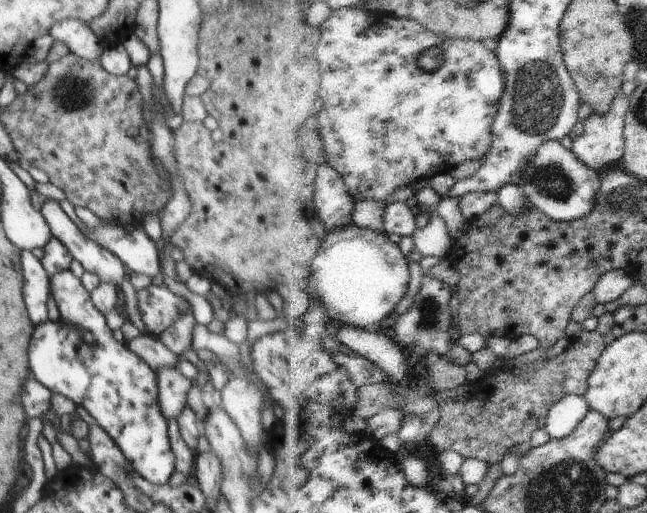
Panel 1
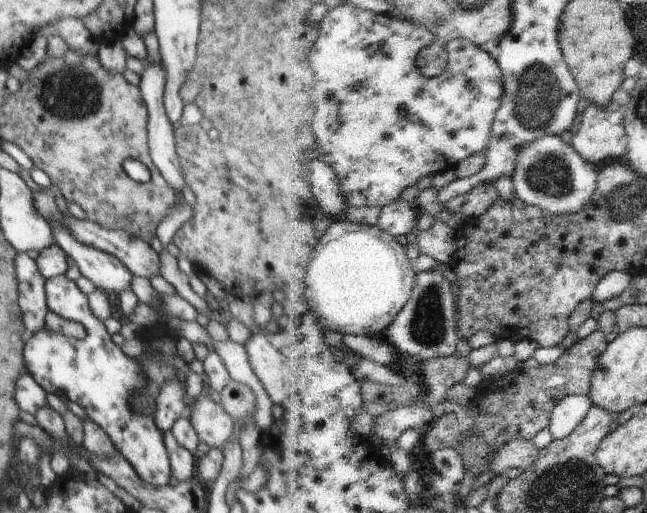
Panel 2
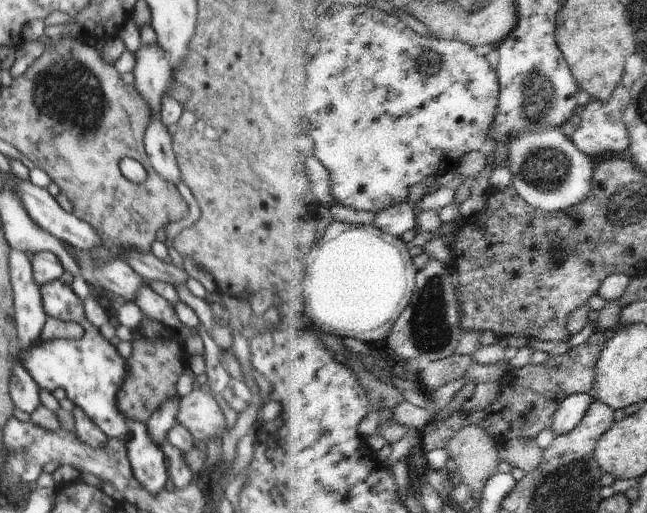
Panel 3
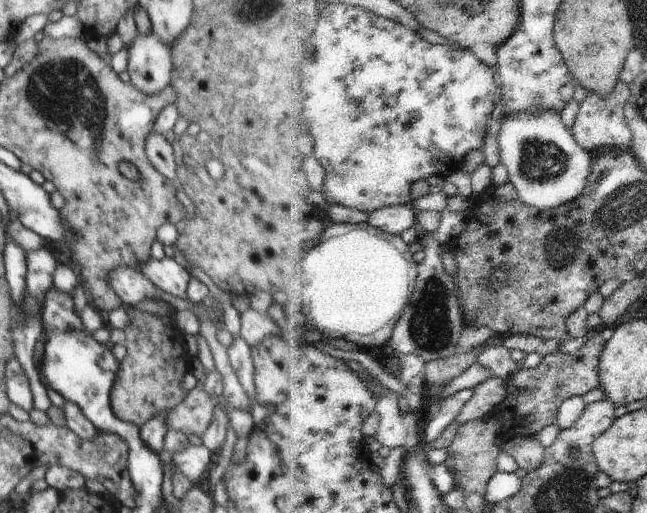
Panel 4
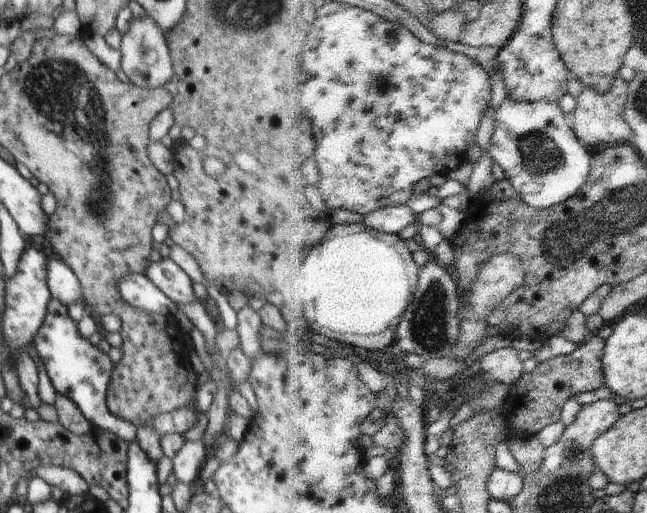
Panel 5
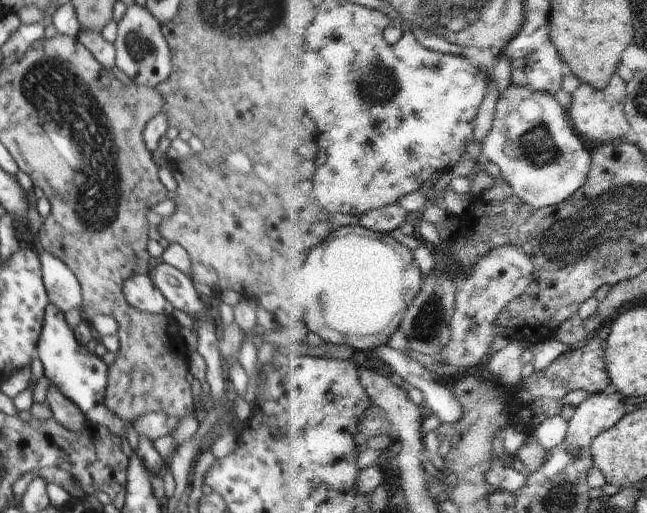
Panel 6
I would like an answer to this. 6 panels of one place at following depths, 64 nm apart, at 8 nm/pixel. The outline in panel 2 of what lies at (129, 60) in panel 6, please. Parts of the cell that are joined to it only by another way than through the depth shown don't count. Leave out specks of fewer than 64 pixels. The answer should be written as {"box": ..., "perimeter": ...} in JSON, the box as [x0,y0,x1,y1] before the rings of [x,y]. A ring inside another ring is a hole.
{"box":[139,58,186,192],"perimeter":[[[146,58],[146,68],[140,75],[141,81],[139,82],[139,89],[141,90],[143,101],[147,108],[147,133],[148,133],[148,146],[149,155],[152,162],[158,168],[158,171],[162,173],[162,176],[166,179],[166,182],[177,190],[182,192],[182,188],[186,186],[185,175],[182,174],[181,162],[178,158],[175,143],[175,131],[172,128],[172,123],[166,114],[166,109],[163,103],[163,90],[165,87],[165,72],[161,62],[158,64],[149,64]]]}

